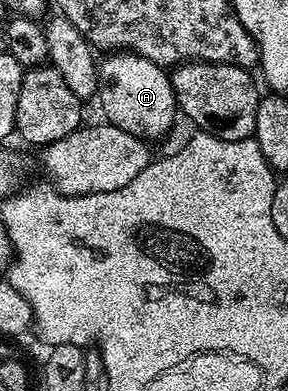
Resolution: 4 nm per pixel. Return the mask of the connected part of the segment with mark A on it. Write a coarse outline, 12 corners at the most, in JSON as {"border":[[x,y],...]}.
{"border":[[109,52],[97,75],[108,125],[154,140],[179,118],[166,67]]}

